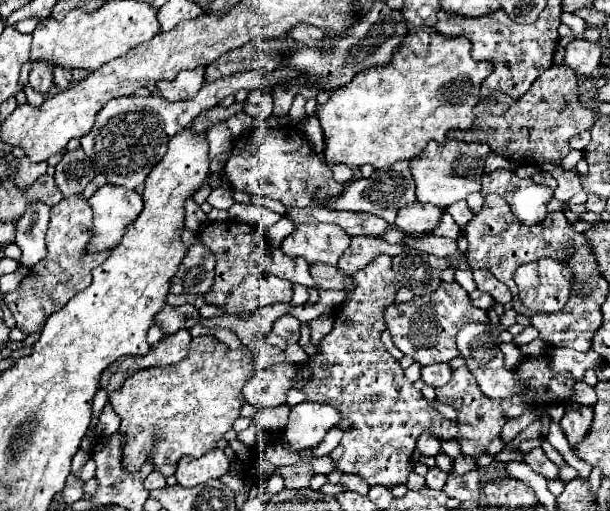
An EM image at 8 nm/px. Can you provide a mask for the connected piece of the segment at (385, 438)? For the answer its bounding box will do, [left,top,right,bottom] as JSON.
[301,254,441,488]

